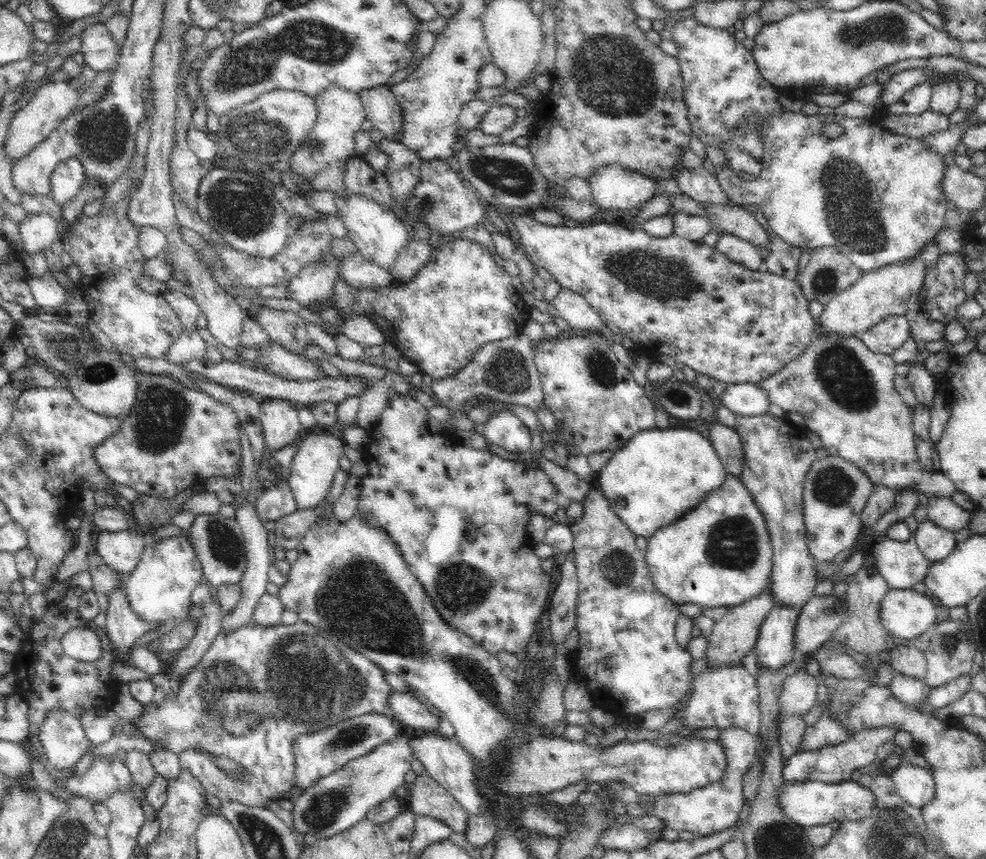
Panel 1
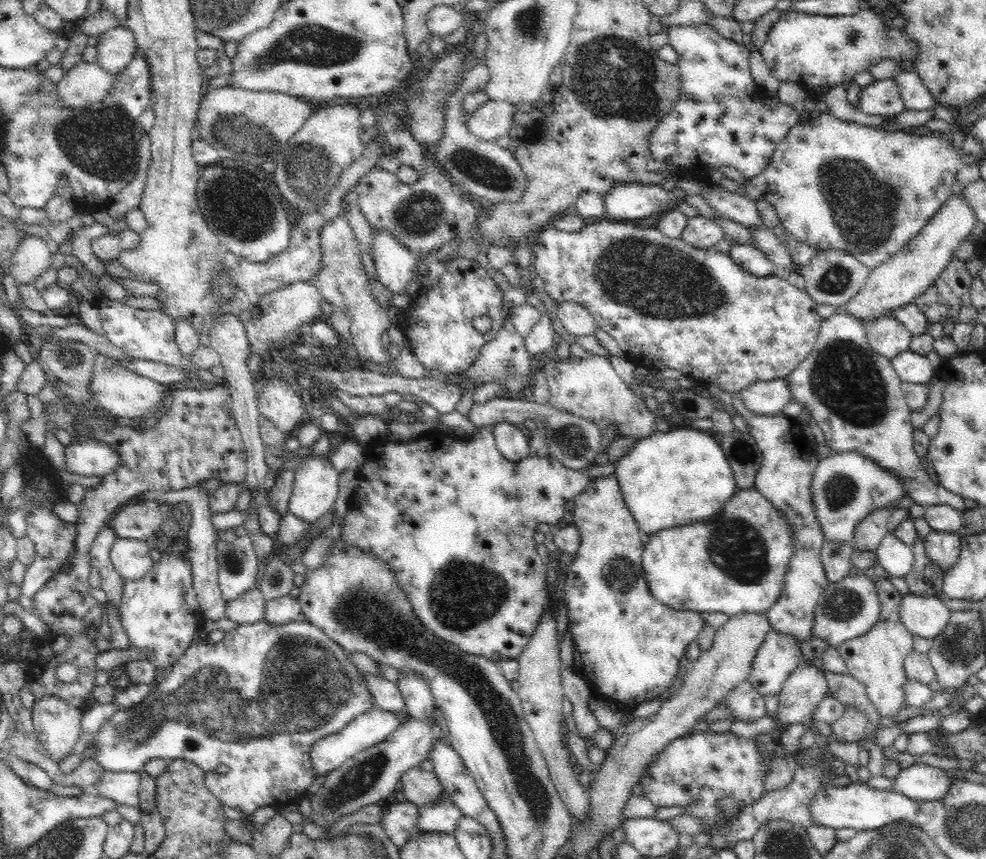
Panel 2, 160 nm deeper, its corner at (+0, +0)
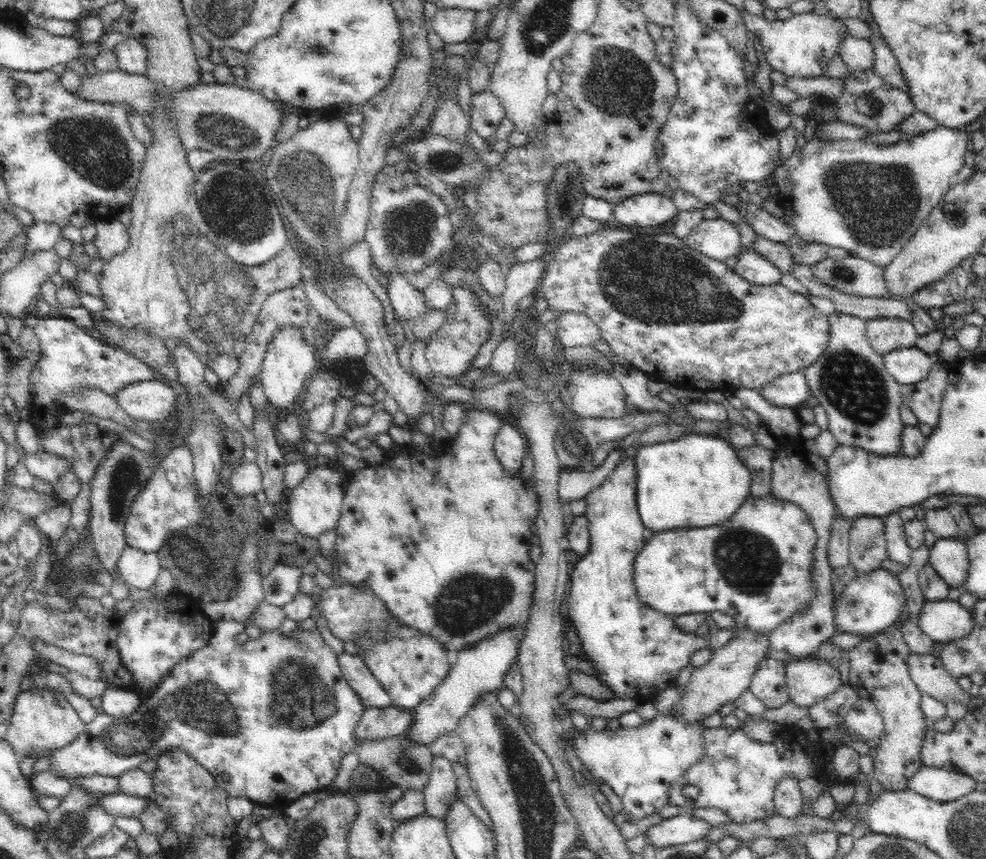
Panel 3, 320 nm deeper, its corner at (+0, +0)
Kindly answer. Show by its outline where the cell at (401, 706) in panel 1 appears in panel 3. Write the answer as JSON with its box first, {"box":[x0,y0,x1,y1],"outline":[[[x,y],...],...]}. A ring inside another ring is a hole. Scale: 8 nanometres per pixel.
{"box":[336,651,392,707],"outline":[[[342,651],[336,654],[338,667],[352,691],[365,707],[392,707],[392,699],[384,687],[378,685],[360,656]]]}

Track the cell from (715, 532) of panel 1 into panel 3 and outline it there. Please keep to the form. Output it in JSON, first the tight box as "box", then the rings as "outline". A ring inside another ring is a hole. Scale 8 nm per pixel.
{"box":[632,494,818,634],"outline":[[[751,494],[740,506],[739,510],[731,516],[730,520],[718,526],[704,528],[675,528],[674,530],[660,531],[653,534],[648,542],[640,548],[632,568],[633,589],[644,606],[652,608],[665,615],[680,616],[694,613],[709,613],[720,610],[734,617],[735,624],[740,629],[769,634],[782,623],[790,620],[800,609],[807,607],[818,594],[816,583],[812,581],[813,564],[815,563],[815,546],[818,537],[814,526],[809,521],[809,516],[798,506],[790,501],[777,499],[774,495],[754,498]]]}

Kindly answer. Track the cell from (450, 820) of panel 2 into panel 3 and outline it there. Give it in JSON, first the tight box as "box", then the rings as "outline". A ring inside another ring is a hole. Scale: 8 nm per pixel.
{"box":[423,755,459,820],"outline":[[[434,755],[430,779],[423,789],[428,815],[444,820],[449,804],[457,798],[459,792],[456,782],[452,763],[445,757]]]}

